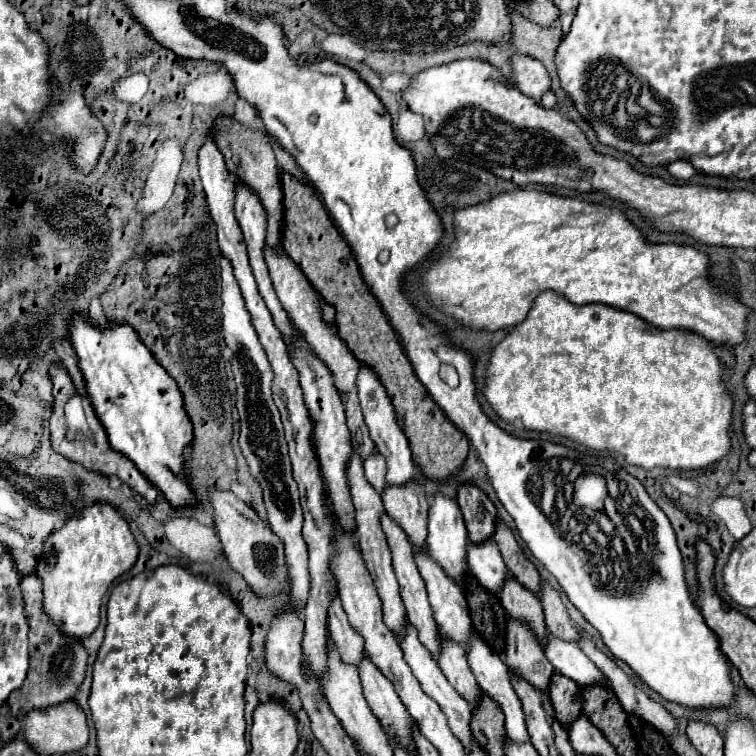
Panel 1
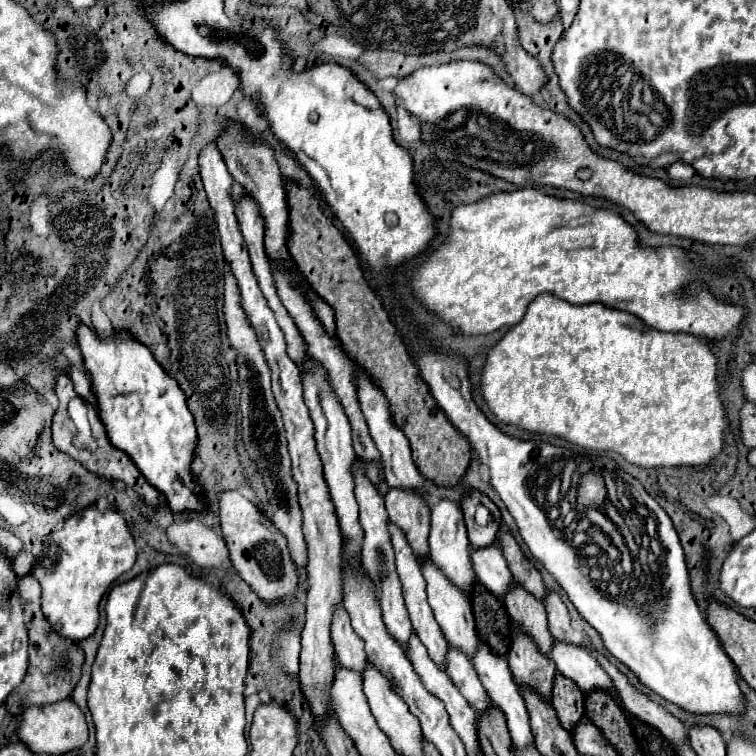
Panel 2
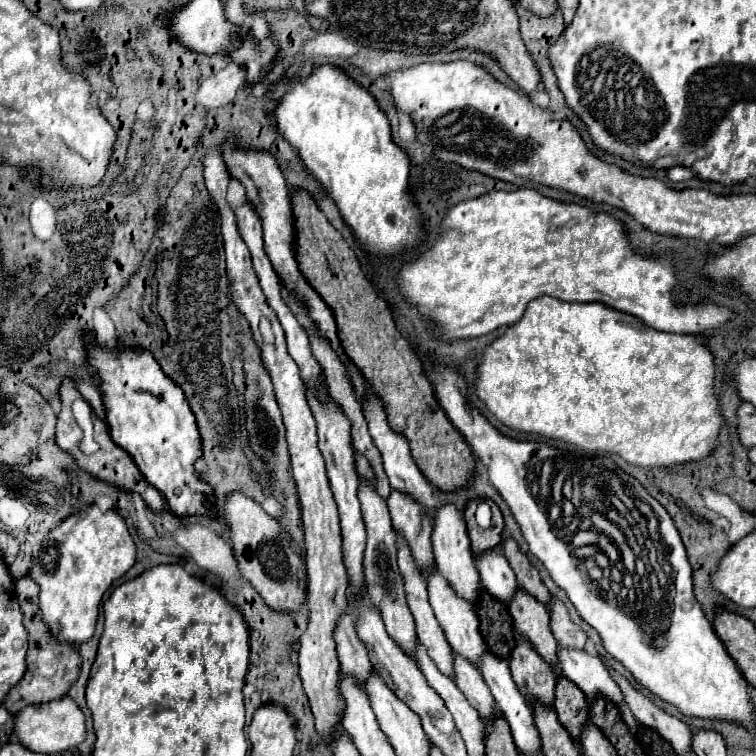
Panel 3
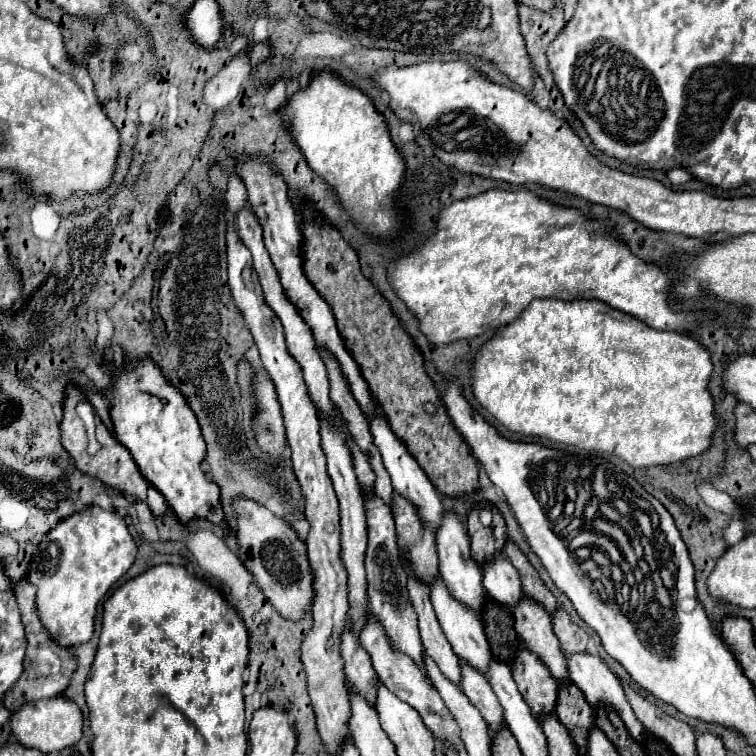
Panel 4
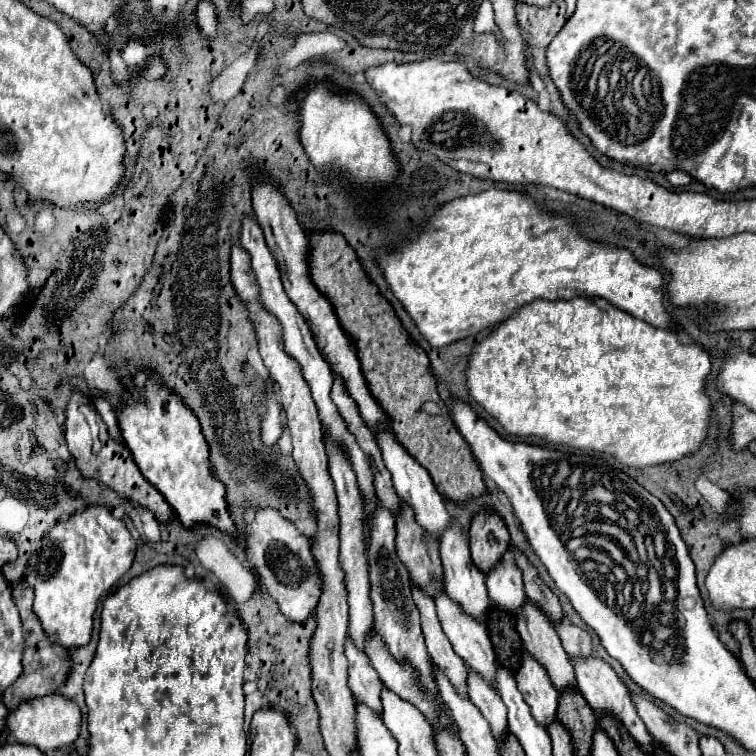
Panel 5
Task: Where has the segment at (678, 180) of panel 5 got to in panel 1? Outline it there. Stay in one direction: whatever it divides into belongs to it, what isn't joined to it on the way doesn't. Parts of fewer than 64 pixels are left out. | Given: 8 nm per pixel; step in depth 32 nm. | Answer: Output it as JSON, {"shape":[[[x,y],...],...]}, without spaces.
{"shape":[[[674,160],[674,162],[670,162],[666,168],[668,168],[668,172],[670,172],[674,178],[682,178],[682,180],[690,178],[692,174],[696,174],[696,168],[694,168],[688,160]]]}

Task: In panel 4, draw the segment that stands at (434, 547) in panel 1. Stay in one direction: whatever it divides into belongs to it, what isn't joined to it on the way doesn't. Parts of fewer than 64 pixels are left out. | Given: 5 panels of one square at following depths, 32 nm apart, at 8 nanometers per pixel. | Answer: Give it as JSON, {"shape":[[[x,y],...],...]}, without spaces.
{"shape":[[[446,510],[446,512],[442,512],[442,522],[440,522],[438,530],[434,532],[434,538],[436,538],[440,576],[444,578],[450,594],[456,596],[460,602],[464,602],[468,608],[472,608],[476,614],[480,614],[480,608],[484,604],[482,572],[480,572],[478,564],[472,560],[470,538],[468,538],[468,532],[466,532],[466,524],[460,522],[460,518],[454,510]]]}

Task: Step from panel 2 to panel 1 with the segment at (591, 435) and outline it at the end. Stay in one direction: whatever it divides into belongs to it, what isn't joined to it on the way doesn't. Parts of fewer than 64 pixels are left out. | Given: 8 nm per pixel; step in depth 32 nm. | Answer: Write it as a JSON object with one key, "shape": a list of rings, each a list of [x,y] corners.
{"shape":[[[542,292],[536,298],[536,304],[532,306],[528,318],[516,326],[492,352],[490,364],[488,364],[488,374],[486,374],[486,388],[484,394],[488,398],[488,402],[492,404],[492,408],[498,412],[498,416],[502,420],[514,422],[520,420],[524,424],[524,428],[528,430],[536,430],[536,432],[552,432],[552,434],[560,434],[566,438],[572,438],[588,448],[594,450],[614,450],[618,454],[622,454],[630,464],[642,466],[646,470],[652,468],[672,468],[672,470],[698,470],[698,468],[706,468],[710,464],[720,462],[722,458],[726,458],[732,450],[730,444],[730,432],[732,432],[732,408],[734,408],[734,396],[732,392],[728,392],[728,386],[724,382],[724,366],[720,362],[720,358],[714,354],[712,344],[690,330],[660,330],[652,324],[648,324],[646,320],[638,318],[632,312],[620,310],[620,308],[612,308],[606,304],[584,304],[584,306],[576,306],[568,300],[564,300],[564,296],[558,296],[558,292]]]}

